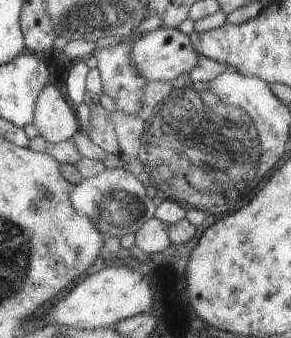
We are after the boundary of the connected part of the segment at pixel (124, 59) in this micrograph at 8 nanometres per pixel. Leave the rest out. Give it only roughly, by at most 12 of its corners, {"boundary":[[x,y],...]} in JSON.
{"boundary":[[132,39],[96,49],[103,93],[117,109],[145,116],[149,81],[130,61]]}

